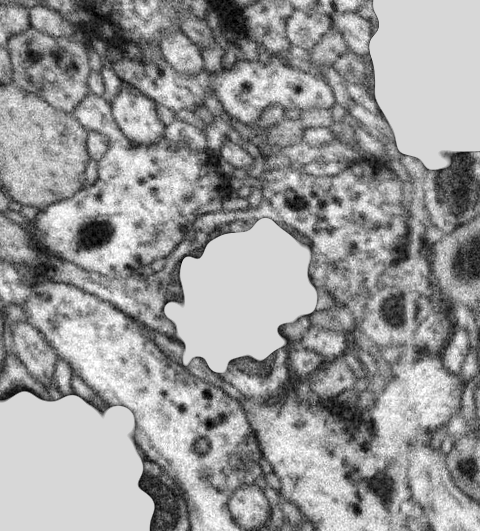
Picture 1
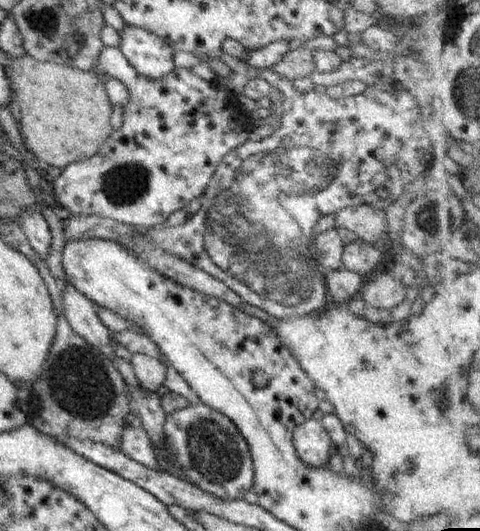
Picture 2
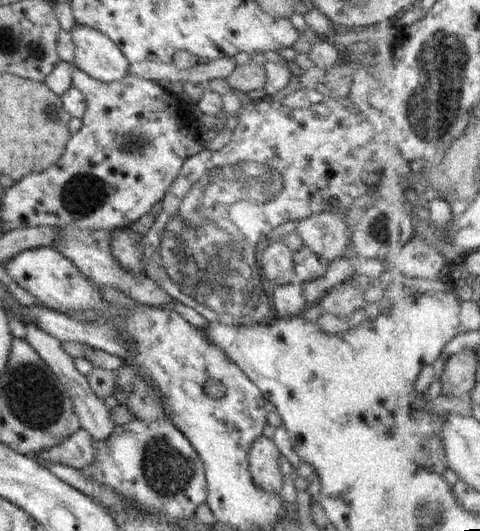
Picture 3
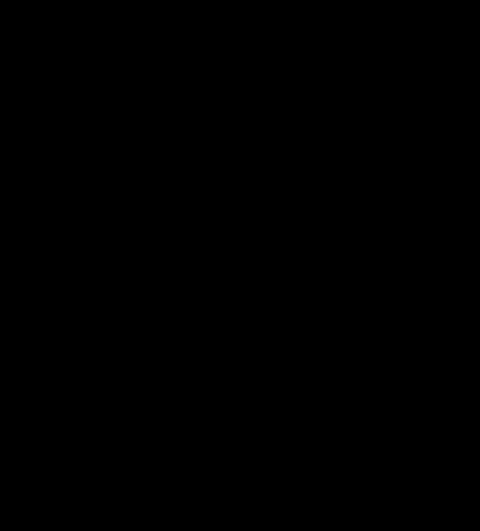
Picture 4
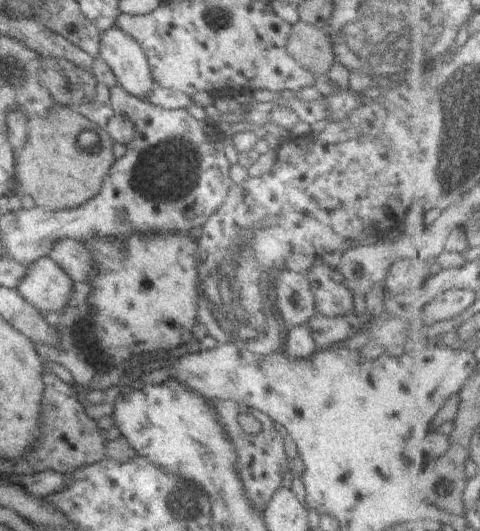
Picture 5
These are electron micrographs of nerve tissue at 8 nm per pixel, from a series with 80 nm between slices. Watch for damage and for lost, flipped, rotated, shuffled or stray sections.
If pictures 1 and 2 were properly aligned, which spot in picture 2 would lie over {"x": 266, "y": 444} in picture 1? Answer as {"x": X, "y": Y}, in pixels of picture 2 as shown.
{"x": 317, "y": 371}

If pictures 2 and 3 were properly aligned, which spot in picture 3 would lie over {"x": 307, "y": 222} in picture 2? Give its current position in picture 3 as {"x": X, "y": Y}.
{"x": 258, "y": 234}

